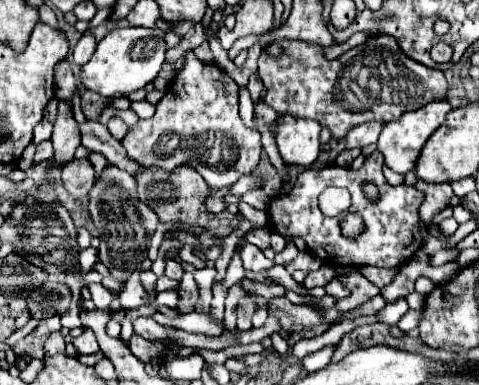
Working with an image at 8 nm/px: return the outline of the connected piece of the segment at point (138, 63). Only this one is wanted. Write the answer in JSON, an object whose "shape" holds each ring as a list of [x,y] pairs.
{"shape":[[[118,26],[112,32],[108,32],[100,42],[90,58],[88,64],[84,64],[80,70],[80,78],[88,90],[94,90],[106,98],[110,96],[124,96],[134,90],[144,88],[148,82],[152,82],[164,60],[166,60],[166,42],[164,32],[156,28],[136,28],[136,26]]]}

